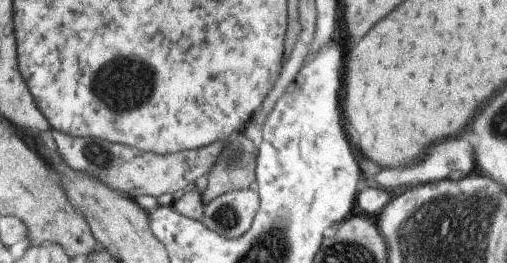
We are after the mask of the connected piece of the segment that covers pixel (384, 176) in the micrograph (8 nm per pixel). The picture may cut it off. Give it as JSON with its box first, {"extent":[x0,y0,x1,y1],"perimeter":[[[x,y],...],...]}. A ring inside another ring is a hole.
{"extent":[364,133,475,191],"perimeter":[[[467,133],[460,134],[447,141],[439,141],[435,145],[429,147],[425,159],[421,159],[419,163],[413,165],[405,165],[405,167],[395,167],[395,169],[382,169],[379,173],[371,175],[367,181],[364,181],[369,187],[376,187],[386,191],[404,191],[408,188],[425,185],[425,183],[433,183],[433,181],[441,181],[447,178],[452,171],[463,171],[463,173],[475,173],[475,155],[473,155],[473,145]]]}

